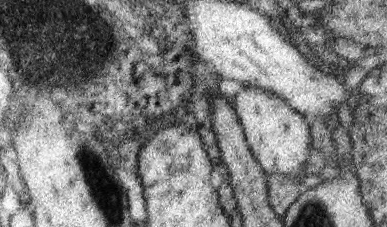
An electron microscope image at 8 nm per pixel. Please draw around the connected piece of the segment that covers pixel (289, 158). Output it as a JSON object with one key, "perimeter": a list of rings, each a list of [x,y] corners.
{"perimeter":[[[244,86],[243,90],[230,98],[230,102],[244,128],[247,144],[263,170],[268,175],[287,175],[301,184],[307,176],[303,165],[313,151],[310,124],[305,116],[291,108],[277,94],[257,86]]]}

